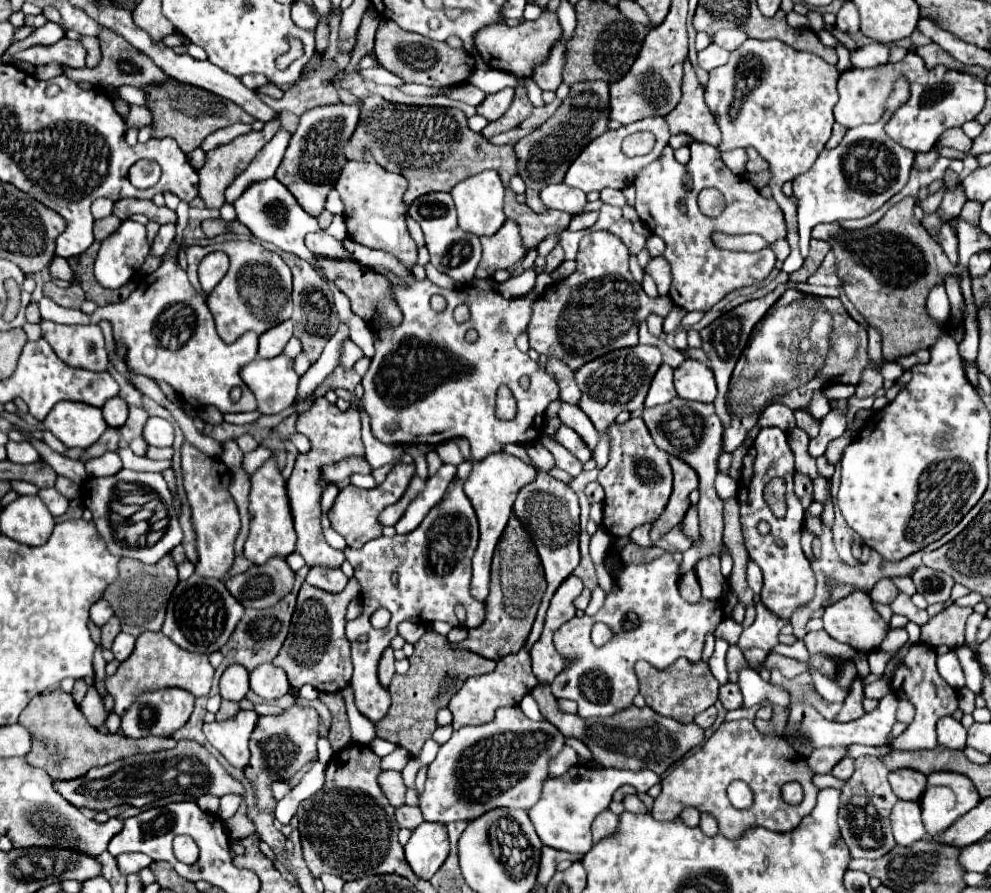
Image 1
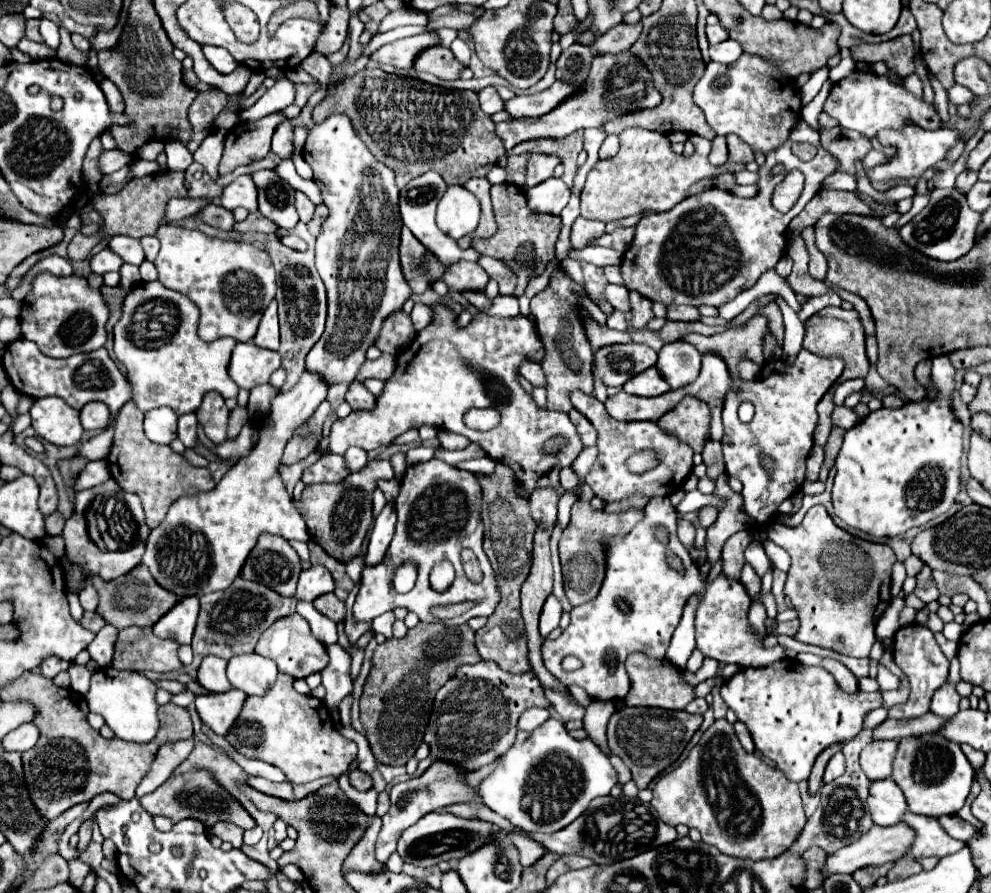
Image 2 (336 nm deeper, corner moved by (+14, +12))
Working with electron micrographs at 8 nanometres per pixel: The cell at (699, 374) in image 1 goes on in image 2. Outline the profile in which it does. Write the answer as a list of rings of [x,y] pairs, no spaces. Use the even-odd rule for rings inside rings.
[[[686,341],[668,343],[658,353],[656,369],[672,389],[686,387],[700,373],[700,351]]]

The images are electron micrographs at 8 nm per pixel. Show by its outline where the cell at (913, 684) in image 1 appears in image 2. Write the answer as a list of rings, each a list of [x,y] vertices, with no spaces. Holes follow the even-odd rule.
[[[912,623],[912,625],[898,629],[898,633],[894,635],[894,661],[904,671],[904,675],[910,679],[912,691],[910,691],[908,701],[902,705],[890,707],[888,715],[894,719],[912,719],[912,717],[920,717],[920,715],[928,713],[932,695],[948,679],[948,667],[950,667],[950,661],[940,651],[940,647],[934,639],[934,633],[918,623]]]

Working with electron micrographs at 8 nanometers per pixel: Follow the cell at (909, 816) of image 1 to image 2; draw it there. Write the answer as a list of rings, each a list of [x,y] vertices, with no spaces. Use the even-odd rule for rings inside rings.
[[[882,779],[870,785],[868,811],[876,825],[896,825],[908,811],[908,805],[898,785],[892,779]]]

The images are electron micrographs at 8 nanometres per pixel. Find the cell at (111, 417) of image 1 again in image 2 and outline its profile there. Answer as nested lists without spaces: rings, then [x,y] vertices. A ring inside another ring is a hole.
[[[100,401],[84,405],[82,411],[80,411],[80,423],[82,423],[84,429],[98,429],[100,431],[100,429],[106,427],[108,417],[110,417],[110,411]]]

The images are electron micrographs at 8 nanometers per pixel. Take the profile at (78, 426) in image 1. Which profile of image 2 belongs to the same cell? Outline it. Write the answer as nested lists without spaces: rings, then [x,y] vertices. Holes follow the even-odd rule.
[[[60,397],[36,399],[32,409],[32,427],[38,437],[54,445],[76,445],[82,437],[78,411]]]

